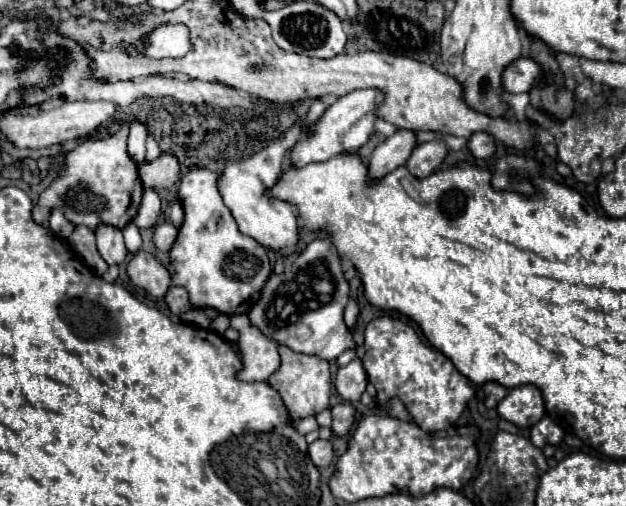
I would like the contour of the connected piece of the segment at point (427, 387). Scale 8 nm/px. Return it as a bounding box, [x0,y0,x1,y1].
[362,315,472,433]

